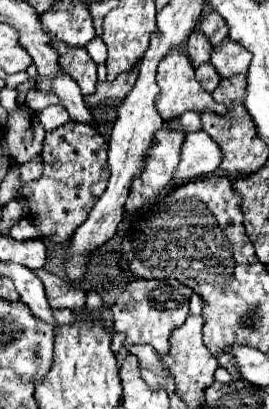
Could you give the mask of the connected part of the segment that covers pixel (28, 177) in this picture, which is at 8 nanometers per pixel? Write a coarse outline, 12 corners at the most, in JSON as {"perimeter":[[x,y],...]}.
{"perimeter":[[41,157],[19,167],[21,181],[37,181],[43,173]]}

